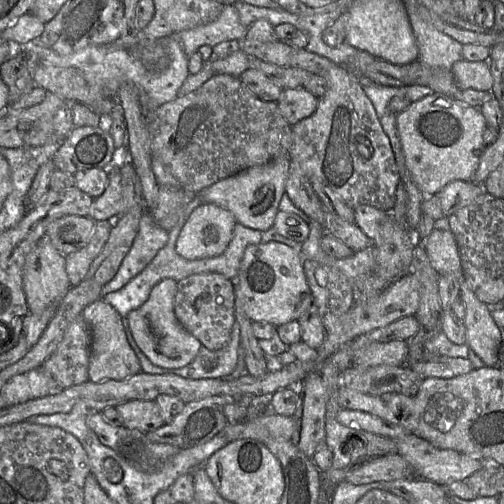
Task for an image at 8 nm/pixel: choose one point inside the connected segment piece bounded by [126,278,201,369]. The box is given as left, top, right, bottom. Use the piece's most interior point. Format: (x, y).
(156, 330)

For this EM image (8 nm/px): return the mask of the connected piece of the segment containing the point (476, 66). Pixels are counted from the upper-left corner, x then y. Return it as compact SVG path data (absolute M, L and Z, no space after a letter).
M461 59L452 66L454 80L461 90L491 91L493 77L487 60L468 61Z

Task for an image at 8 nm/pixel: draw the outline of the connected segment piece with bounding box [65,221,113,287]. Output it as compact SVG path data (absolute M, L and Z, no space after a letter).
M113 221L96 223L96 229L90 242L82 249L65 257L66 272L72 287L77 286L87 277L92 263L109 239L112 226Z

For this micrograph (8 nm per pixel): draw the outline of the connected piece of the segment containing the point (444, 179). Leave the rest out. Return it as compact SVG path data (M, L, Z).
M445 94L431 95L411 102L396 115L396 127L406 168L424 196L435 196L456 180L471 181L486 146L483 133L487 121L481 111Z

